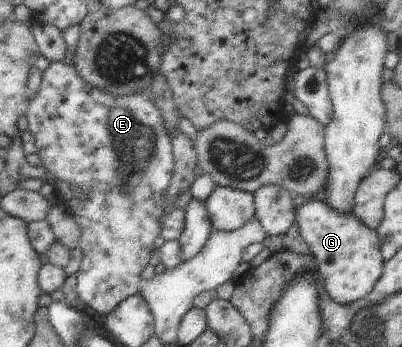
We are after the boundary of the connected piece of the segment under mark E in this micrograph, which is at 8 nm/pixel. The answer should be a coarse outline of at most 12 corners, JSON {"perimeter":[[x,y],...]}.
{"perimeter":[[52,62],[23,125],[81,230],[79,298],[139,293],[174,173],[149,91]]}

